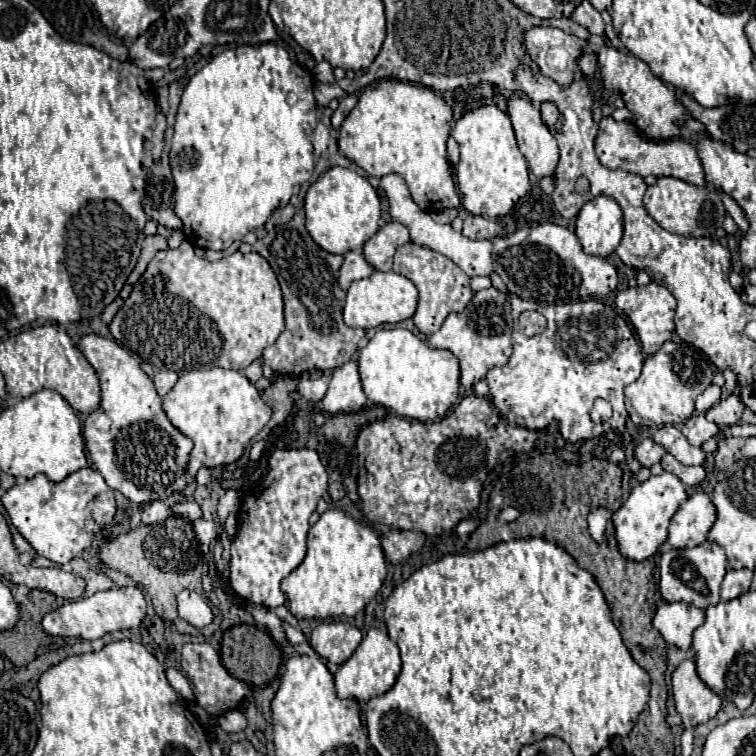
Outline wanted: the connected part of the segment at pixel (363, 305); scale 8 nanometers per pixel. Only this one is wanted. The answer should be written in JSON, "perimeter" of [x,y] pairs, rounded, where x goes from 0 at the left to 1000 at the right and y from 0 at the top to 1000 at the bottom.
{"perimeter":[[[493,360],[491,365],[480,370],[464,373],[456,394],[454,407],[454,423],[464,434],[496,434],[501,429],[525,429],[549,415],[552,407],[552,381],[544,370],[536,365],[528,365],[525,360]]]}

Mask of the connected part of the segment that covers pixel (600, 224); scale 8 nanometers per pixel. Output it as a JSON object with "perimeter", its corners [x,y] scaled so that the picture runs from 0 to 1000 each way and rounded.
{"perimeter":[[[792,259],[769,275],[761,299],[771,333],[803,341],[821,320],[824,280],[811,262]]]}

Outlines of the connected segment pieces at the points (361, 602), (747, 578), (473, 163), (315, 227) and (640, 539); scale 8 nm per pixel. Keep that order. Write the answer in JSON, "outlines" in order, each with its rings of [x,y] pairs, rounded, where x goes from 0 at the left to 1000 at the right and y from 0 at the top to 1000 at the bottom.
{"outlines":[[[[433,675],[422,690],[411,696],[406,709],[403,741],[372,770],[372,780],[382,794],[382,810],[401,817],[467,817],[501,783],[512,759],[509,735],[499,706],[454,680],[451,675]]],[[[962,754],[956,772],[954,772],[954,794],[970,794],[980,786],[985,786],[993,775],[996,757],[993,754]]],[[[636,140],[631,146],[612,151],[604,159],[597,180],[604,185],[610,196],[610,212],[604,217],[604,246],[610,254],[612,275],[618,275],[618,280],[623,283],[647,286],[647,288],[663,288],[673,283],[679,272],[700,254],[700,222],[694,214],[694,206],[684,196],[684,185],[681,185],[681,175],[673,153],[663,148],[657,140]]],[[[440,220],[427,228],[403,257],[403,299],[411,315],[438,336],[456,336],[478,328],[501,304],[504,270],[496,249],[478,230]]],[[[885,624],[861,630],[858,635],[840,643],[829,664],[811,680],[819,730],[829,741],[840,741],[840,743],[851,743],[861,738],[869,730],[869,725],[882,714],[885,690],[903,661],[909,661],[906,640],[893,627],[885,627]]]]}

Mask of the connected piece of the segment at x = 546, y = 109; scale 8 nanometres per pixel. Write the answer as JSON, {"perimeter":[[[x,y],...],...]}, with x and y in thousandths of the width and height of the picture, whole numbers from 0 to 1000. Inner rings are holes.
{"perimeter":[[[729,135],[716,138],[716,156],[726,169],[731,169],[731,164],[734,164],[734,146],[737,146],[734,138],[729,138]]]}

